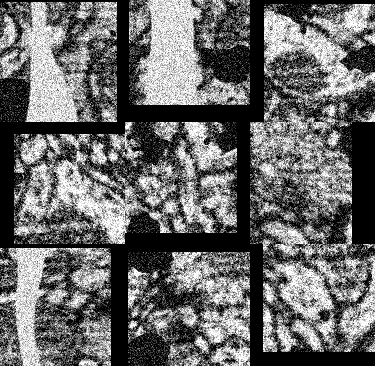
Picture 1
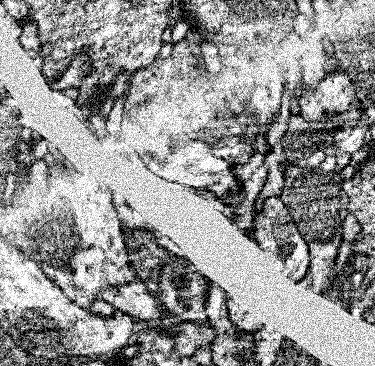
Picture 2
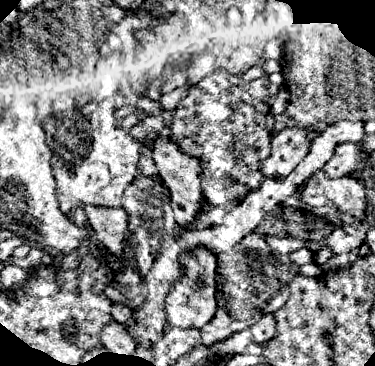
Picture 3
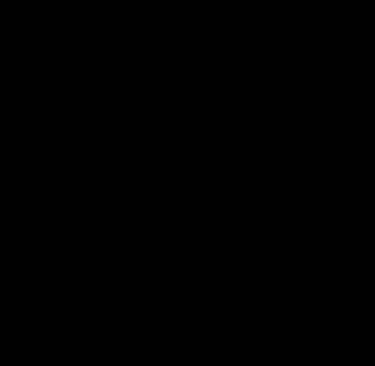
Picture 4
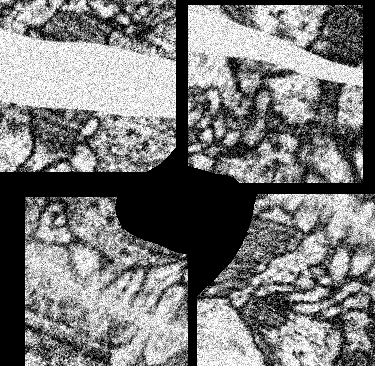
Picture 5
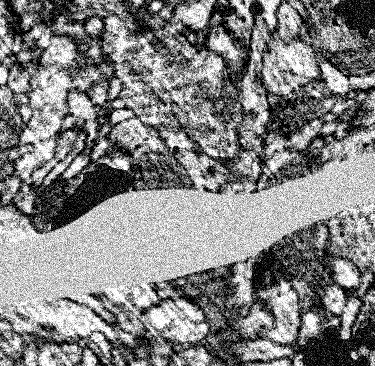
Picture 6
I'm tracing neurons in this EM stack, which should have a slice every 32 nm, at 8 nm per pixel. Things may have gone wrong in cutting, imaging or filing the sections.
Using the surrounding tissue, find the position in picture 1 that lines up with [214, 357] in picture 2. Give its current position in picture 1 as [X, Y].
[183, 208]

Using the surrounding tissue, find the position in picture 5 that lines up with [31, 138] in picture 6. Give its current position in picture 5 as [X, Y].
[281, 262]

